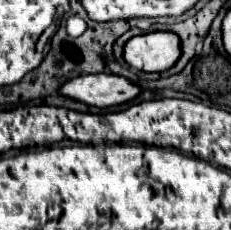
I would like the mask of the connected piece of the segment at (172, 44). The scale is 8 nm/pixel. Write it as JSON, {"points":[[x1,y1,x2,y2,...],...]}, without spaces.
{"points":[[152,32,134,36,124,46,124,60,132,70,140,72,162,72,178,62,180,38,170,32]]}

